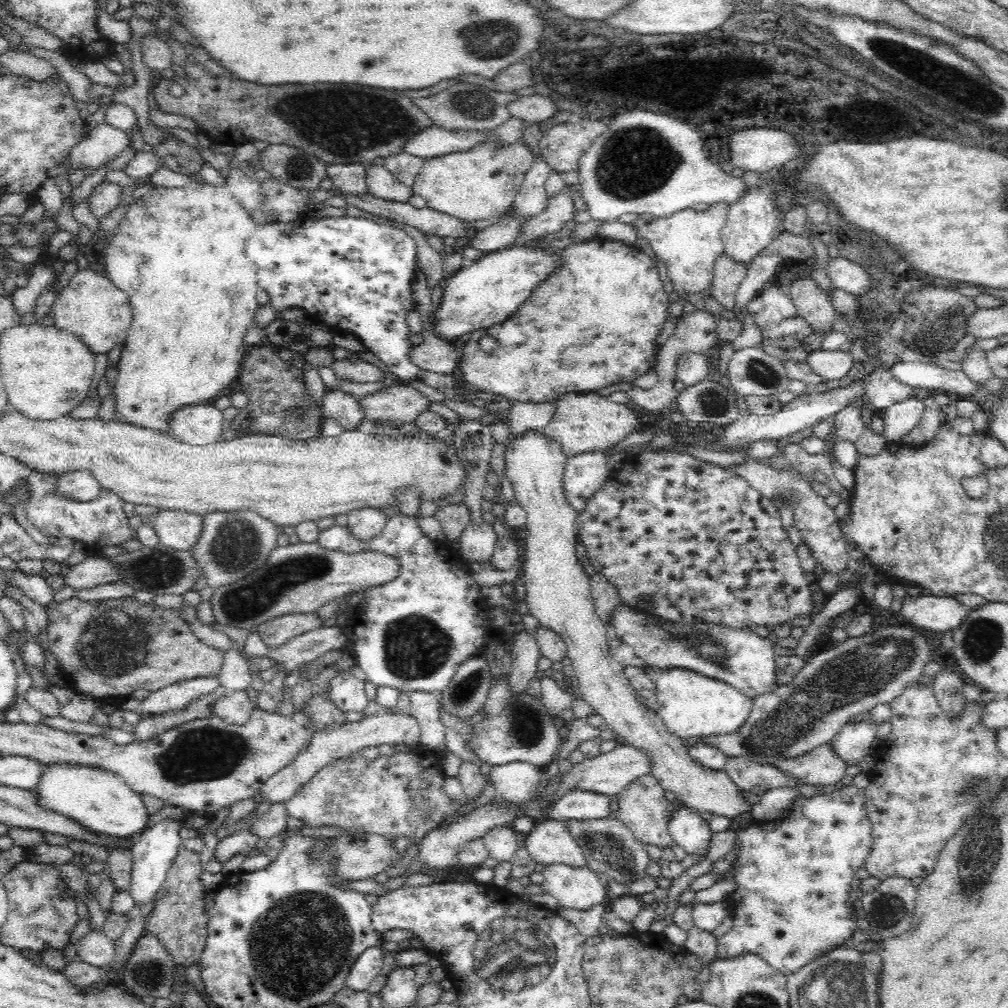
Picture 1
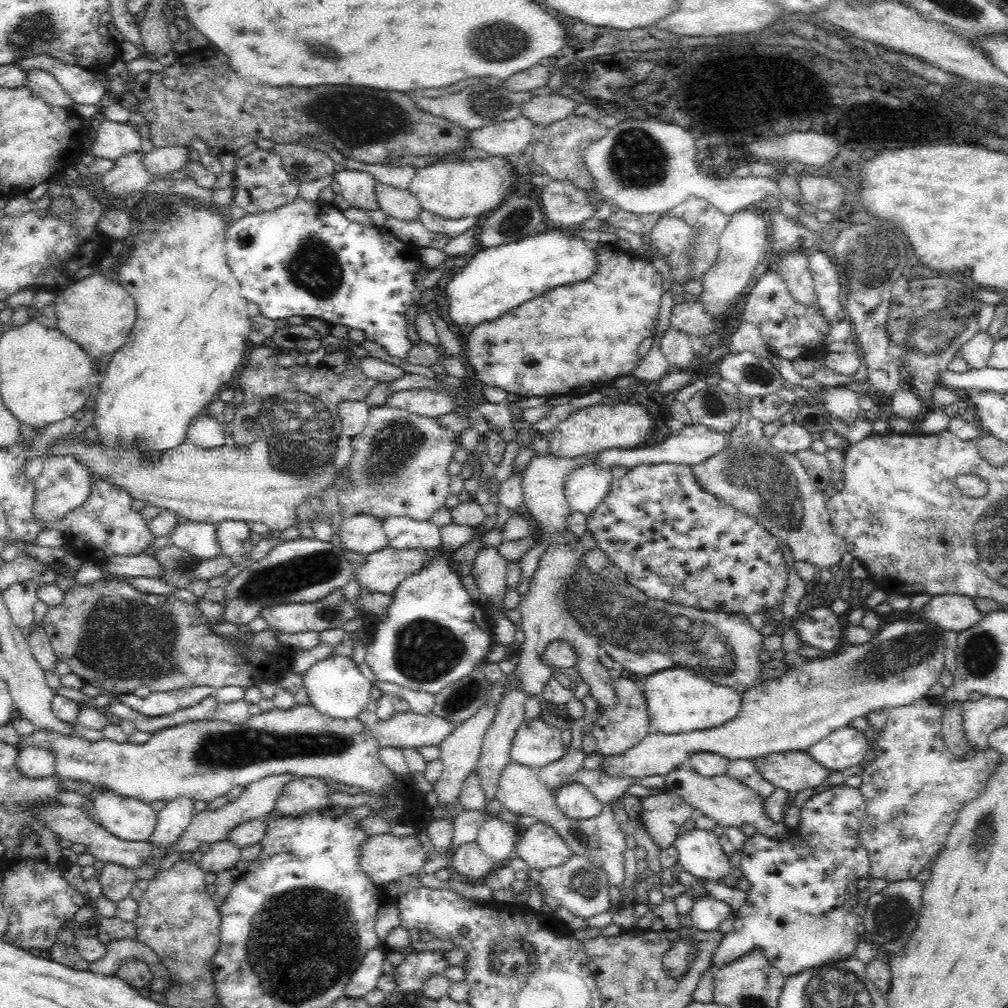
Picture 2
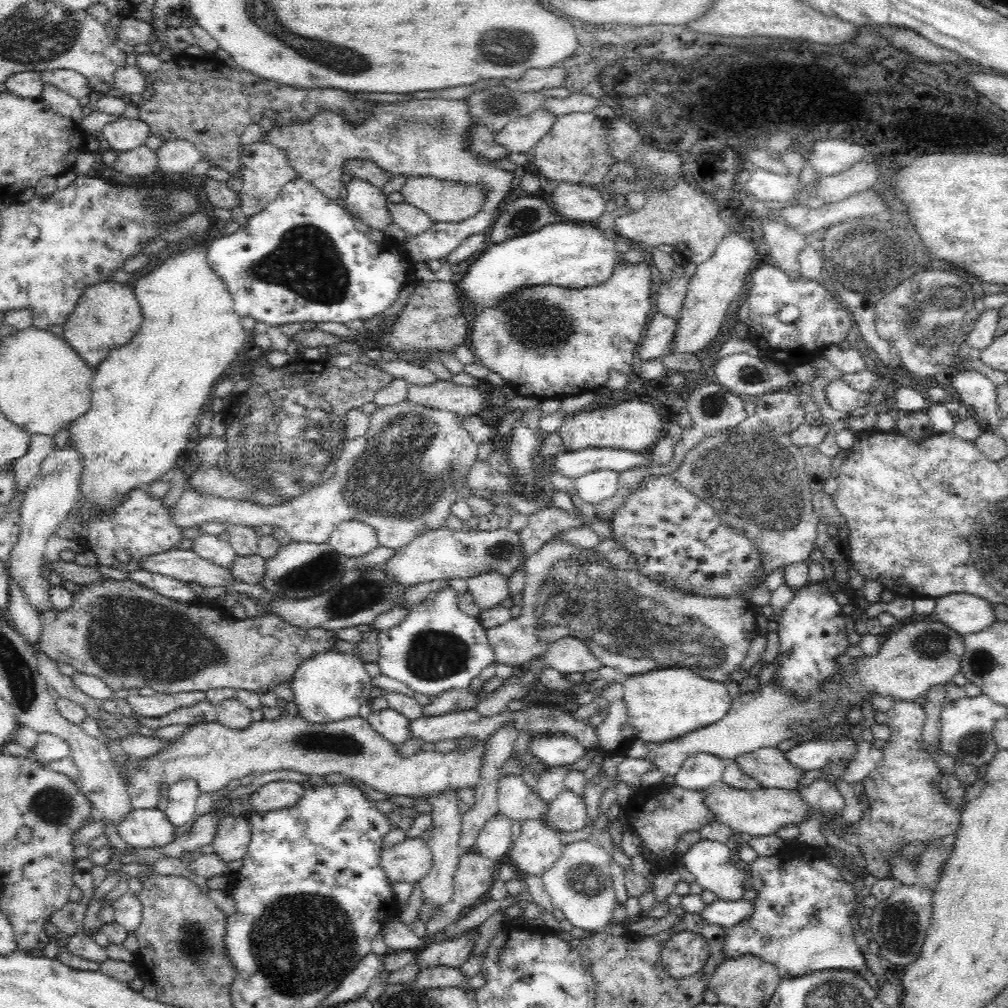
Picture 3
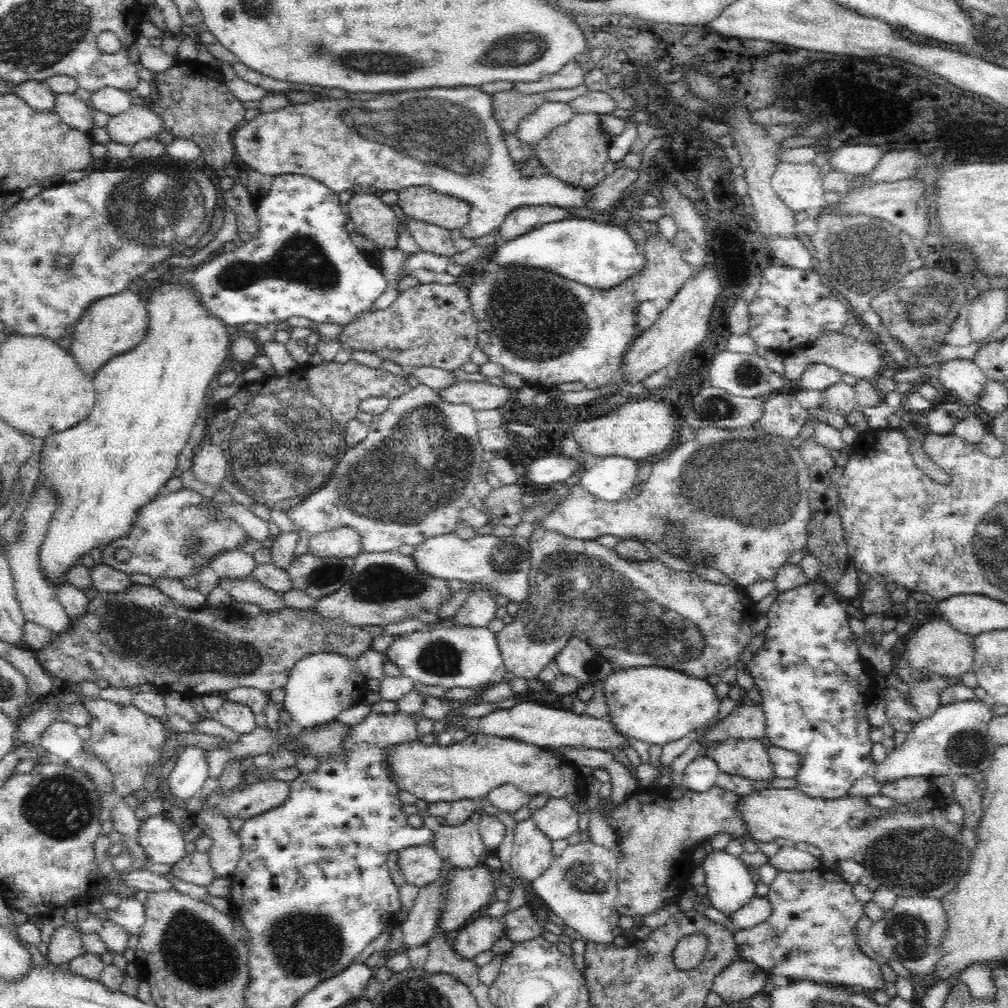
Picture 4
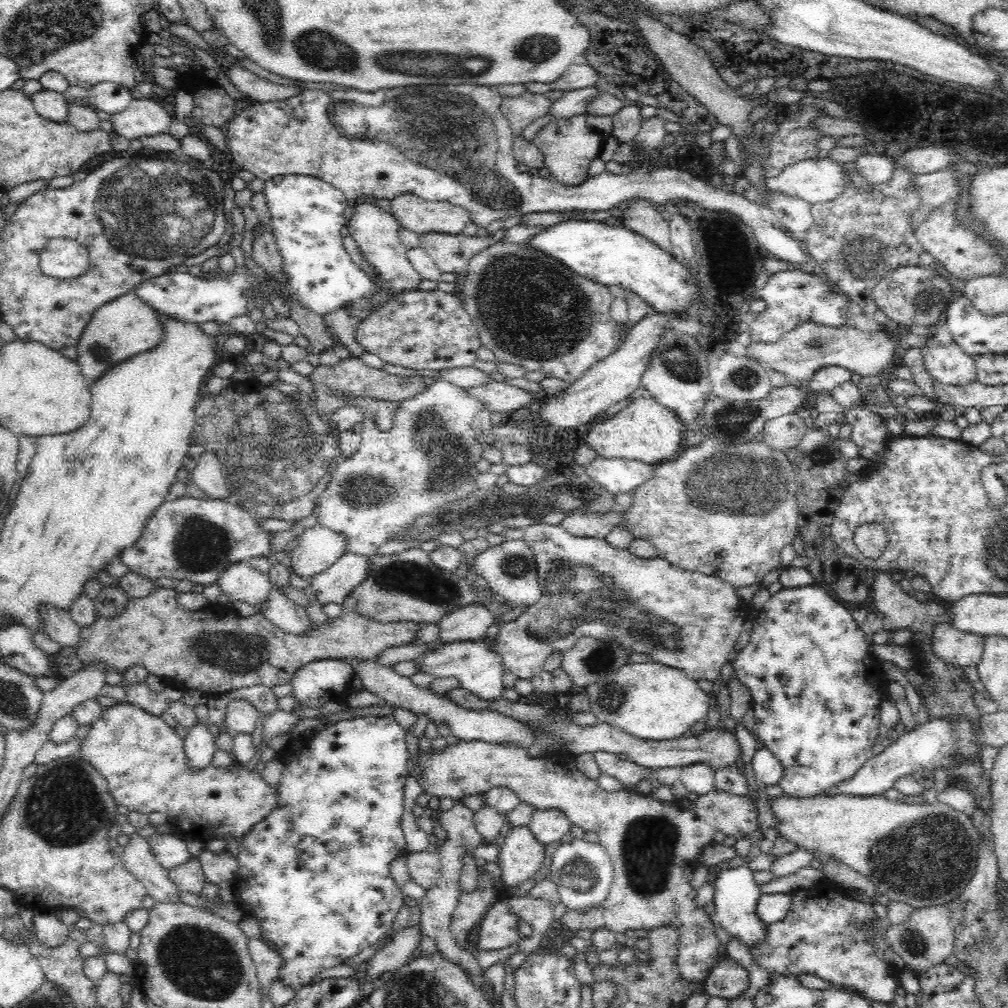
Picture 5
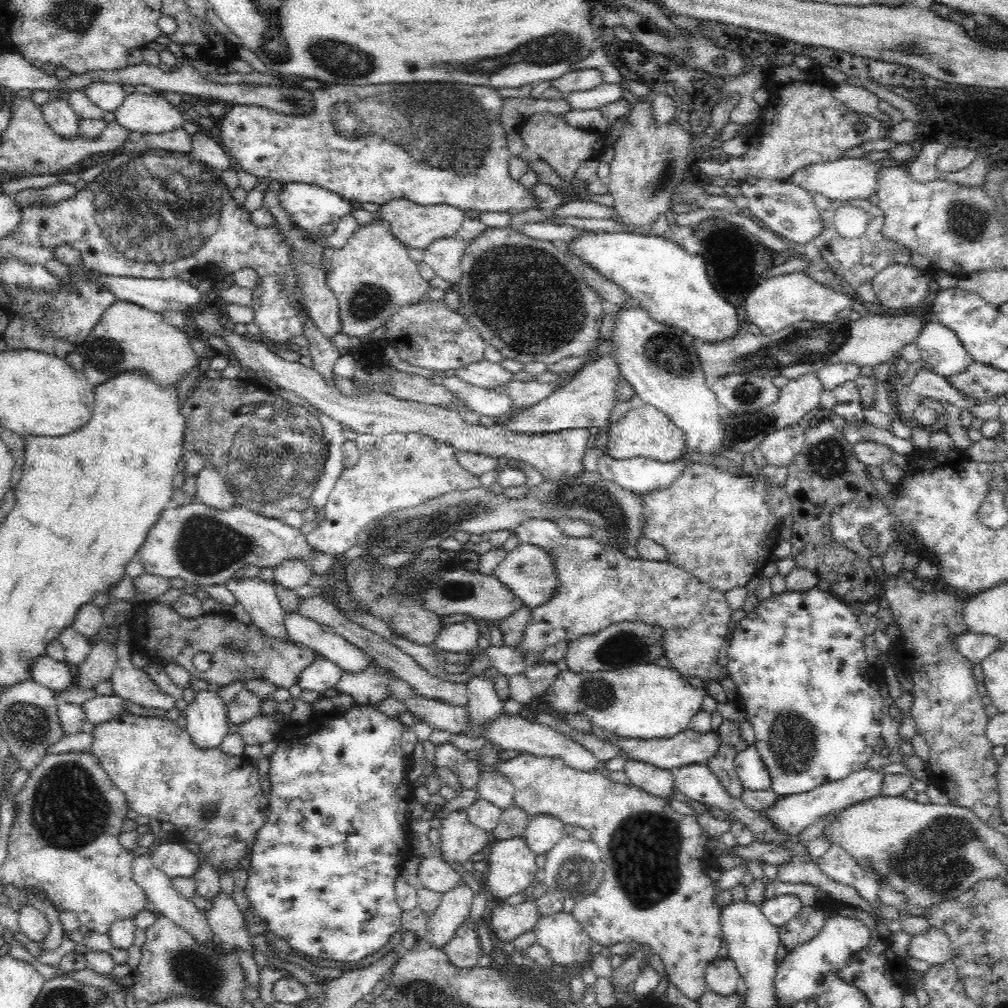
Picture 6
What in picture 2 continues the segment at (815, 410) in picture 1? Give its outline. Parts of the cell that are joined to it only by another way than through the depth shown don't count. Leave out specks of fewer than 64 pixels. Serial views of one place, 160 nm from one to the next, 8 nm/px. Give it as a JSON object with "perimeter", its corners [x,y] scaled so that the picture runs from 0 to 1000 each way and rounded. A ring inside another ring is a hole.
{"perimeter":[[[685,421],[678,424],[671,432],[666,432],[656,439],[637,445],[603,445],[590,449],[592,461],[604,464],[607,460],[627,464],[631,460],[655,460],[655,458],[669,458],[673,460],[689,461],[697,456],[719,447],[725,439],[725,428],[708,429],[698,422]]]}

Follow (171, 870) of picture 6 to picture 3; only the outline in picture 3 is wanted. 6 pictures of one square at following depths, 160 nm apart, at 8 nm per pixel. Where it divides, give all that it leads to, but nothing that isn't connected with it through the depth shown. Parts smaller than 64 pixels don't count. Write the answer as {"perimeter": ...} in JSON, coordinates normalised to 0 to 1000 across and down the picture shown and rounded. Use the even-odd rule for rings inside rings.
{"perimeter":[[[132,802],[115,817],[119,831],[128,839],[149,841],[171,835],[174,821],[163,809],[153,802]]]}

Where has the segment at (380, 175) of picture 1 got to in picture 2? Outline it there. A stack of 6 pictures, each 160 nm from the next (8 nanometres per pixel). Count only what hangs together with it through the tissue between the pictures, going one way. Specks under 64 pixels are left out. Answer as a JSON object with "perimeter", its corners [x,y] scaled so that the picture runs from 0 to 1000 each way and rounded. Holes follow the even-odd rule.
{"perimeter":[[[374,182],[371,194],[375,206],[382,210],[382,214],[391,214],[397,218],[413,218],[417,212],[417,201],[406,188],[393,188],[380,182]]]}

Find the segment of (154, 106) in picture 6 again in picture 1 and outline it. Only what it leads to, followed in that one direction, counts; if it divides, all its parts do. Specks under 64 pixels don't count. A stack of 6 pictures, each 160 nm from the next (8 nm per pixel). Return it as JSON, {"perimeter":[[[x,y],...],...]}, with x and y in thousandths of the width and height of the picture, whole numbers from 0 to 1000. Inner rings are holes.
{"perimeter":[[[101,123],[88,131],[78,143],[75,143],[62,163],[67,170],[63,175],[54,177],[56,186],[66,193],[71,188],[69,173],[75,169],[98,168],[113,156],[118,155],[129,144],[128,133],[109,125]]]}

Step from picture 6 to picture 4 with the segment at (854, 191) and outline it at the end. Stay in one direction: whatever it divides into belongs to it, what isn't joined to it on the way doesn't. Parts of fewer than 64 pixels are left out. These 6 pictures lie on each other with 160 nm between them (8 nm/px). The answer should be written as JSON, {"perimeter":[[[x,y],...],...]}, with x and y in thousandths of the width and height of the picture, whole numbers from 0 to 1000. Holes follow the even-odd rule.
{"perimeter":[[[773,161],[765,176],[765,187],[788,211],[818,204],[816,177],[808,163]]]}

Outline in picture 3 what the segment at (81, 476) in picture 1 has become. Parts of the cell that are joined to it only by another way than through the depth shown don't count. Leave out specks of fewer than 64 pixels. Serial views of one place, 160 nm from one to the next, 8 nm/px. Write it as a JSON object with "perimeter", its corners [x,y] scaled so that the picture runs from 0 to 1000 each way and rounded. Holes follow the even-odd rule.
{"perimeter":[[[65,439],[64,442],[60,445],[56,444],[44,454],[38,470],[28,480],[24,494],[22,494],[20,534],[12,545],[6,565],[24,586],[26,595],[39,609],[52,604],[49,593],[49,575],[43,575],[40,570],[42,567],[40,556],[44,554],[46,536],[58,526],[60,520],[65,516],[79,496],[81,465],[79,449],[70,442],[70,439]]]}

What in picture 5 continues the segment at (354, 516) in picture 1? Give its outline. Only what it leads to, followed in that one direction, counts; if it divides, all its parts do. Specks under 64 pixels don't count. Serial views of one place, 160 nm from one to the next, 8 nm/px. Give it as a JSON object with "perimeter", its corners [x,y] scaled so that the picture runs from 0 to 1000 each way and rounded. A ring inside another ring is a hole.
{"perimeter":[[[313,520],[296,533],[295,543],[288,549],[289,565],[302,575],[308,575],[343,548],[344,536],[340,530]]]}

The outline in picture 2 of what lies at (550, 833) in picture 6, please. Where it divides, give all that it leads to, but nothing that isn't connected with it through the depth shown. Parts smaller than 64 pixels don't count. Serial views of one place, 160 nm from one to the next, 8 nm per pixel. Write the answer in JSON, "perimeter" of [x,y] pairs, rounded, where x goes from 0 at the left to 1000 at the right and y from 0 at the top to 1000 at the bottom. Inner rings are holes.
{"perimeter":[[[575,777],[558,781],[553,786],[551,795],[562,810],[577,813],[593,810],[600,798]]]}

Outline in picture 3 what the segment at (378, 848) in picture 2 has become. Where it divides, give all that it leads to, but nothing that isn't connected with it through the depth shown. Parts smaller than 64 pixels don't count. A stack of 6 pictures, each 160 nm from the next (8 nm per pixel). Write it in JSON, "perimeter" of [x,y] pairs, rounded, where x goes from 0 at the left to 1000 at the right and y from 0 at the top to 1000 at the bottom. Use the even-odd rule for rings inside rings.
{"perimeter":[[[403,830],[399,835],[377,841],[376,859],[387,877],[416,875],[428,863],[429,846],[419,830]]]}

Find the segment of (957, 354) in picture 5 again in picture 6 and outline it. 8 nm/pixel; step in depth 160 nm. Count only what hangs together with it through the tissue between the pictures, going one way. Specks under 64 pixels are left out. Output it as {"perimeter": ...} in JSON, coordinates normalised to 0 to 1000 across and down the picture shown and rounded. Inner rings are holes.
{"perimeter":[[[924,317],[917,322],[907,340],[913,346],[917,363],[937,375],[954,371],[964,361],[964,354],[956,347],[948,330],[933,318]]]}

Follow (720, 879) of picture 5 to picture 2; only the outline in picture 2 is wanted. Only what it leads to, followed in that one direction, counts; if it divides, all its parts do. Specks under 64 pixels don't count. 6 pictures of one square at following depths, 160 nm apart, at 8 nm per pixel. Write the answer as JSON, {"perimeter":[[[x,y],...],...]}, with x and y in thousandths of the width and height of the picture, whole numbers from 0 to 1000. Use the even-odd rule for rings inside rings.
{"perimeter":[[[673,821],[668,838],[673,844],[675,857],[679,864],[690,872],[713,873],[716,870],[727,870],[729,861],[725,861],[722,848],[716,844],[712,830],[706,824],[695,821]]]}

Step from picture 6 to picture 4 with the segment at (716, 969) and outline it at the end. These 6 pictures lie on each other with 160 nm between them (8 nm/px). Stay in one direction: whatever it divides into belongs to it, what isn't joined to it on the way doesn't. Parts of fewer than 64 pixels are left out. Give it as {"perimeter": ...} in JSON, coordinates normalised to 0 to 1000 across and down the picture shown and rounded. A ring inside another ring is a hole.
{"perimeter":[[[732,952],[710,967],[705,982],[717,990],[716,996],[725,998],[756,984],[764,969],[747,954]]]}

